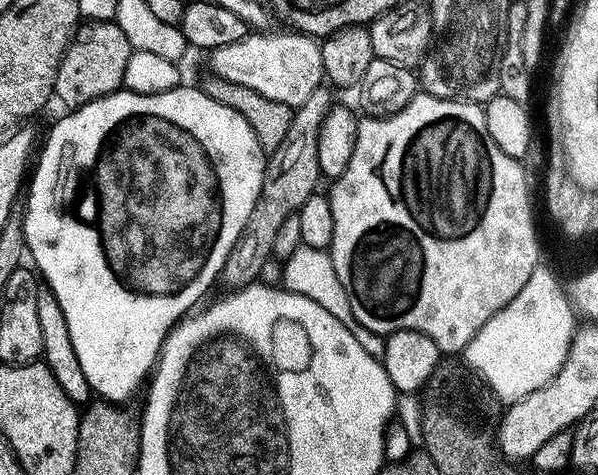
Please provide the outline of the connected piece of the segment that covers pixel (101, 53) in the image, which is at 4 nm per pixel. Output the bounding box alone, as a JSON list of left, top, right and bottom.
[53,22,133,109]

